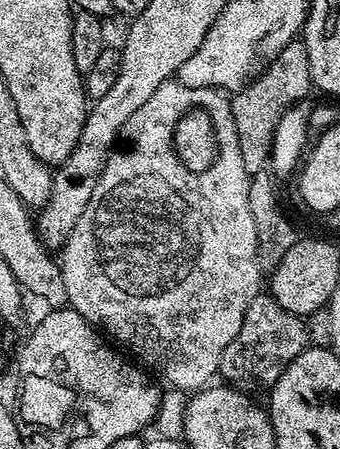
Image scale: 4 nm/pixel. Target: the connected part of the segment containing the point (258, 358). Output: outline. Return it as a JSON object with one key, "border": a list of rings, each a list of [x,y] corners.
{"border":[[[260,294],[252,298],[240,326],[240,334],[232,338],[228,350],[222,355],[220,376],[227,385],[233,386],[247,394],[254,394],[257,388],[273,388],[280,374],[287,366],[305,352],[308,347],[306,320],[292,314],[280,306],[273,296]]]}

